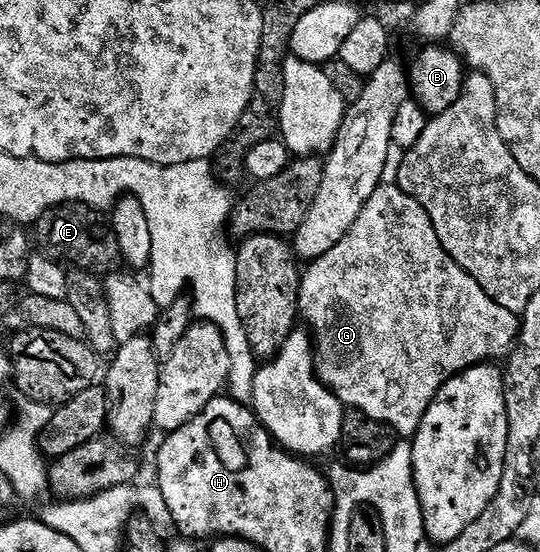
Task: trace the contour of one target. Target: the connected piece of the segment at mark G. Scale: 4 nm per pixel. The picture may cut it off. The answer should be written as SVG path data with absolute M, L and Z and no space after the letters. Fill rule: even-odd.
M397 184L379 186L377 192L373 192L373 196L369 196L365 208L361 208L361 216L357 216L357 220L353 224L353 228L349 228L345 240L341 240L341 244L337 244L337 248L329 248L329 252L325 252L325 256L314 259L308 266L311 267L308 270L306 267L299 279L299 312L302 321L307 321L305 326L313 339L314 367L317 377L324 386L335 391L344 407L360 410L361 413L373 420L381 420L386 426L391 426L400 439L414 439L429 404L433 404L439 389L454 374L461 373L468 366L478 366L488 360L506 359L519 337L520 315L509 312L509 308L501 308L501 304L497 304L497 300L490 298L481 288L481 284L477 284L477 280L473 280L473 276L469 276L469 272L465 272L465 268L461 268L454 262L449 256L449 252L445 252L441 240L437 240L437 232L425 212L425 208L421 208L419 201L406 194Z

